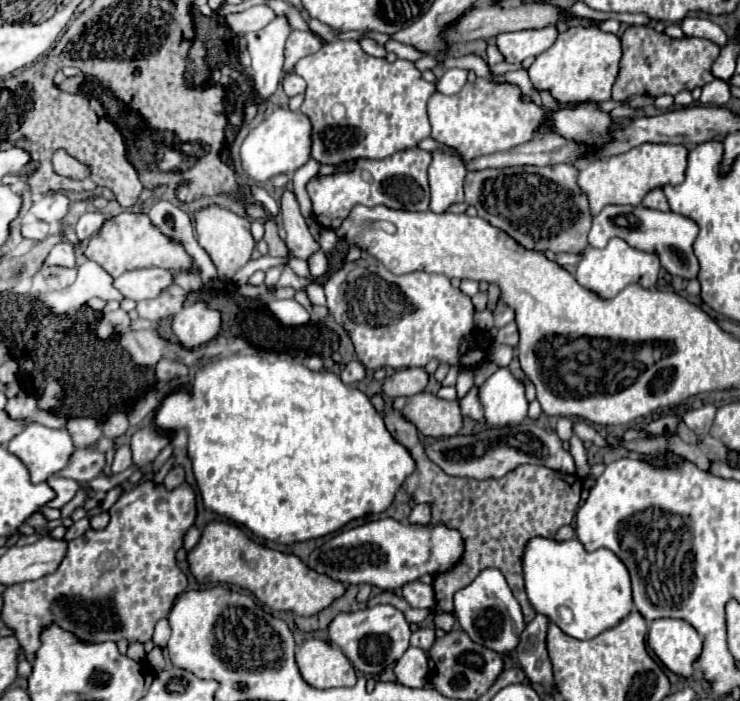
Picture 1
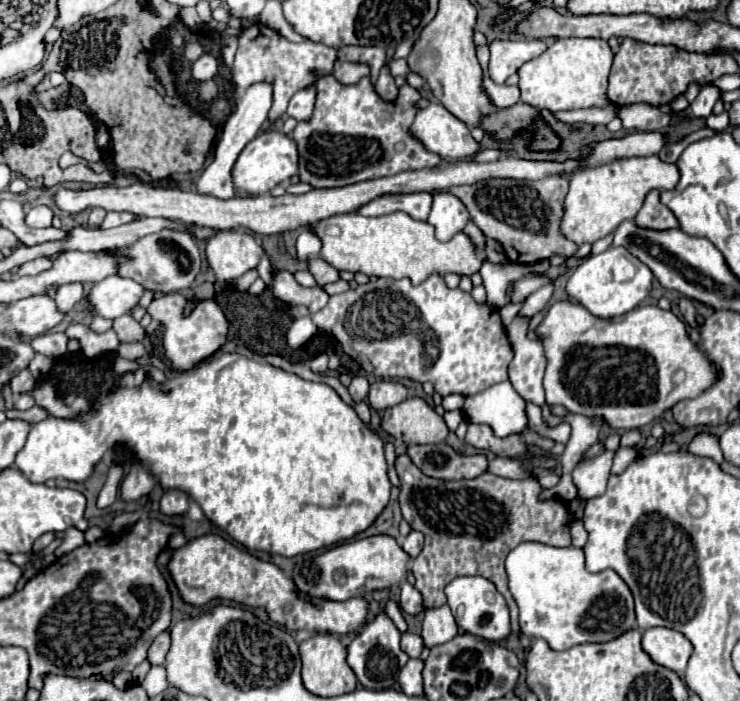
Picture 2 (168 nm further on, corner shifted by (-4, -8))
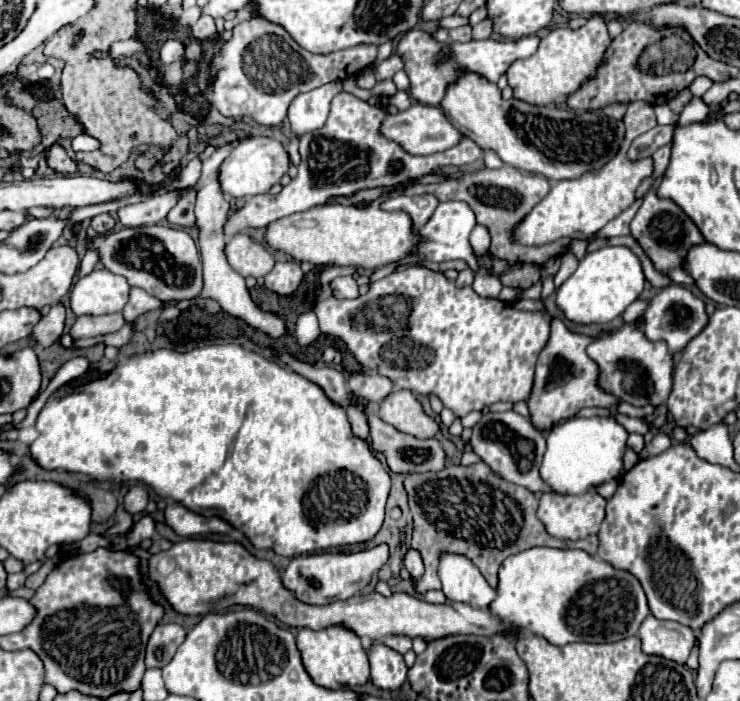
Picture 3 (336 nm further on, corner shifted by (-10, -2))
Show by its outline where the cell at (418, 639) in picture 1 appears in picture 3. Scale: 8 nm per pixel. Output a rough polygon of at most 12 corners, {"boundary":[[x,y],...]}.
{"boundary":[[404,635],[386,637],[382,643],[398,653],[412,649],[412,639]]}

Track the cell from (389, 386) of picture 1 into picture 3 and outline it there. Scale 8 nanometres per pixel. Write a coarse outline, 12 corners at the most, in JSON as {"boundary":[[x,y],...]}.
{"boundary":[[352,373],[354,395],[380,403],[392,381],[374,373]]}

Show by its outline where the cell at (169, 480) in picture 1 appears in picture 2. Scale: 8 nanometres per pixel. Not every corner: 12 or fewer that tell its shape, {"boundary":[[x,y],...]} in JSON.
{"boundary":[[170,489],[160,499],[166,515],[188,511],[188,495]]}

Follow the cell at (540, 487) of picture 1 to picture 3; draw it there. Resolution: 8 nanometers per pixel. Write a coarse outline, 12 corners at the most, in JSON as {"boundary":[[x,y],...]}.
{"boundary":[[484,463],[408,475],[410,549],[440,589],[440,551],[470,557],[492,587],[506,557],[560,541],[538,499]]}

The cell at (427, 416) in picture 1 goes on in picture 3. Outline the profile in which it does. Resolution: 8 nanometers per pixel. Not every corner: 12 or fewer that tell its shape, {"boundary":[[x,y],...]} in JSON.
{"boundary":[[394,389],[378,415],[416,439],[440,431],[420,401],[406,389]]}

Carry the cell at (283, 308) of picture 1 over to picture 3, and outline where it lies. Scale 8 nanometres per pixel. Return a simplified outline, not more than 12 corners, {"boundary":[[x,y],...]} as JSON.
{"boundary":[[314,311],[302,313],[296,339],[302,347],[320,337]]}

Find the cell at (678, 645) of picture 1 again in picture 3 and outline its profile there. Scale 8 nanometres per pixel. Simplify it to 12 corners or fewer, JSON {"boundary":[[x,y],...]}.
{"boundary":[[648,615],[638,629],[642,651],[686,663],[696,635]]}

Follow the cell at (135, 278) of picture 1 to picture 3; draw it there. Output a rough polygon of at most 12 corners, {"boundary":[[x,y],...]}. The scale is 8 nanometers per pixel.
{"boundary":[[108,269],[76,279],[74,315],[122,311],[130,285]]}

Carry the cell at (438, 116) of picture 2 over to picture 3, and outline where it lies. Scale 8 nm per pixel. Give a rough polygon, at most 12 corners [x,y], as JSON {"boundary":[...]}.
{"boundary":[[440,107],[388,113],[386,139],[410,155],[440,153],[462,139]]}

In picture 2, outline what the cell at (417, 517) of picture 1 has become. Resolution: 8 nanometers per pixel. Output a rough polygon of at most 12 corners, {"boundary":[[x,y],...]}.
{"boundary":[[410,531],[402,549],[414,559],[422,551],[422,533]]}

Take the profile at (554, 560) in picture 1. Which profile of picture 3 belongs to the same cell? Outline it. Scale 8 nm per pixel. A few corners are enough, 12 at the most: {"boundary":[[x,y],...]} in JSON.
{"boundary":[[580,549],[504,559],[488,611],[554,645],[622,641],[632,573]]}

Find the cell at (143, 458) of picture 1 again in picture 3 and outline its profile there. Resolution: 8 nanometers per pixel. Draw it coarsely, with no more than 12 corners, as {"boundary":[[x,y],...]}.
{"boundary":[[140,483],[126,493],[124,509],[142,513],[148,503],[146,487]]}

